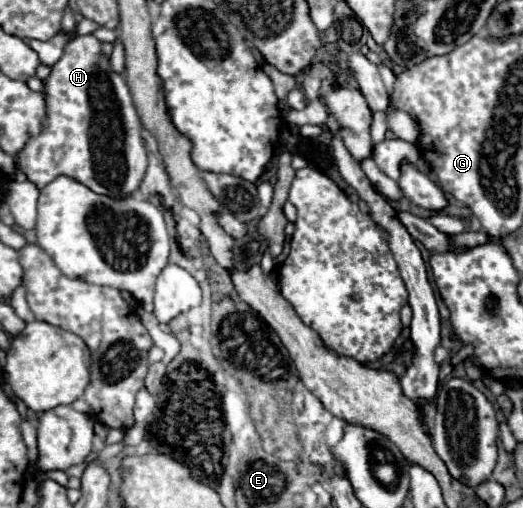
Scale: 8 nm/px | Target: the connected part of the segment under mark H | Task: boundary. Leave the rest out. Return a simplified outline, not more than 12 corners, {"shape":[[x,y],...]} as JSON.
{"shape":[[93,34],[43,80],[43,130],[17,154],[41,190],[109,198],[147,170],[125,78]]}

